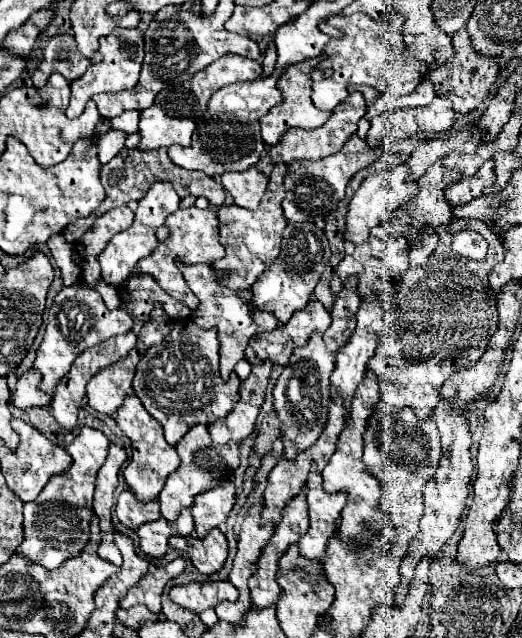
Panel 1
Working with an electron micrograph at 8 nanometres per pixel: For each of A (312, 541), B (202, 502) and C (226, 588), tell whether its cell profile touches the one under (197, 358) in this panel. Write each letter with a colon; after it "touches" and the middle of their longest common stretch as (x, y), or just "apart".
A: apart
B: apart
C: apart

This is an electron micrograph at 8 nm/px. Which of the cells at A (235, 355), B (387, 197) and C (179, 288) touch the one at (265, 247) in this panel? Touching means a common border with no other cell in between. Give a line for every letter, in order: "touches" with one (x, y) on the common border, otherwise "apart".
A: touches (221, 282)
B: apart
C: touches (219, 240)

